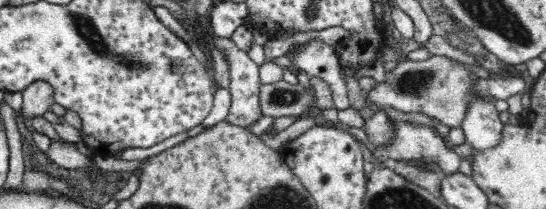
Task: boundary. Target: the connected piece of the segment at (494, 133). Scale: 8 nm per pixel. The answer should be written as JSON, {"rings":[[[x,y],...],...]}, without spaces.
{"rings":[[[484,97],[475,98],[466,107],[461,127],[474,151],[484,151],[500,142],[503,123],[498,113],[494,101],[490,102]]]}

